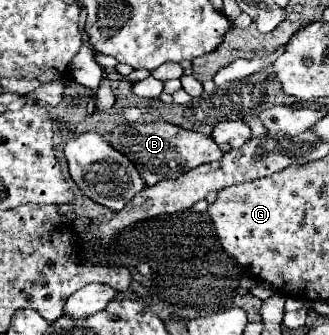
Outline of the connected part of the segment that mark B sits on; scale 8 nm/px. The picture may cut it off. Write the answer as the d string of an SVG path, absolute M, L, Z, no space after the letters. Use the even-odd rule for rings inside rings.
M166 121L114 125L110 131L108 143L116 151L122 151L122 155L126 155L134 163L134 167L138 169L138 173L146 185L156 185L162 179L176 179L178 175L184 175L186 171L190 171L198 165L218 161L222 157L222 151L210 137L206 137L198 131L182 129L182 127L166 123Z

